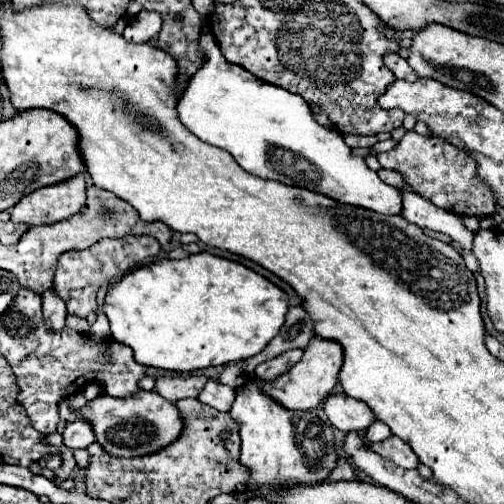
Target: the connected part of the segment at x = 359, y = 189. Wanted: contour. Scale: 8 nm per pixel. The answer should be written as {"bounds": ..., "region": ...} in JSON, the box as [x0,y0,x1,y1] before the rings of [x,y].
{"bounds":[177,31,401,215],"region":[[[211,31],[201,33],[199,45],[201,45],[201,53],[205,55],[205,63],[195,71],[195,75],[191,75],[177,103],[179,119],[191,133],[195,133],[199,139],[203,139],[209,145],[229,151],[235,157],[235,161],[255,177],[279,181],[285,185],[305,187],[309,191],[329,195],[339,203],[359,205],[385,215],[401,213],[401,191],[383,183],[379,175],[365,165],[365,159],[351,155],[349,153],[351,149],[347,147],[347,143],[337,131],[319,125],[311,113],[309,103],[301,99],[301,95],[289,93],[283,87],[275,87],[267,81],[261,81],[255,75],[251,75],[247,69],[229,63],[221,55]]]}

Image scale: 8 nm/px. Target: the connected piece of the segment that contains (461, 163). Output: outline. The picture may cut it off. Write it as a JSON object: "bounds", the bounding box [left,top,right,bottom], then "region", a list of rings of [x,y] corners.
{"bounds":[377,131,495,217],"region":[[[407,131],[389,153],[379,153],[377,159],[381,167],[399,171],[415,193],[445,211],[451,211],[461,217],[487,217],[495,211],[495,199],[491,189],[475,173],[475,159],[463,149],[453,147],[451,143],[439,137],[423,137],[415,131]]]}

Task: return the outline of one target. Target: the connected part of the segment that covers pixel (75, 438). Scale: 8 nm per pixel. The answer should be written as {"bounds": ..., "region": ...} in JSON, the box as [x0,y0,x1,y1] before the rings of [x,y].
{"bounds":[63,419,95,449],"region":[[[77,419],[73,423],[69,423],[63,429],[63,443],[69,449],[79,449],[79,447],[89,447],[95,441],[93,435],[93,427],[89,423],[85,423],[85,419]]]}

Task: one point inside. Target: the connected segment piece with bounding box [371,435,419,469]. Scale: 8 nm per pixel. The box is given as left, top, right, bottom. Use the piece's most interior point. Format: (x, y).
(394, 449)

